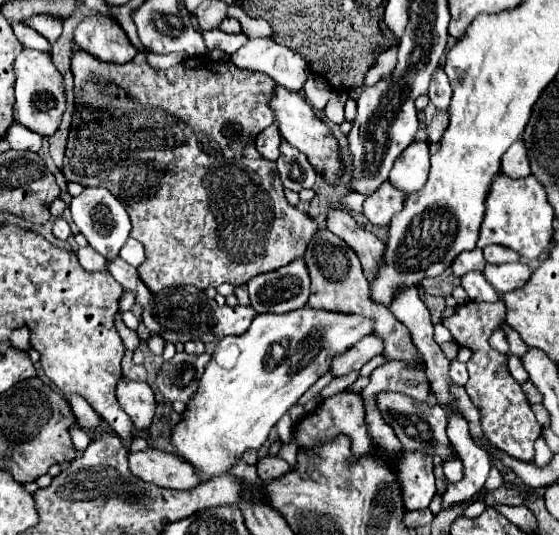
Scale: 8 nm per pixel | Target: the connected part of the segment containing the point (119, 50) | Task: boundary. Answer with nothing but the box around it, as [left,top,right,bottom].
[73,16,137,64]

